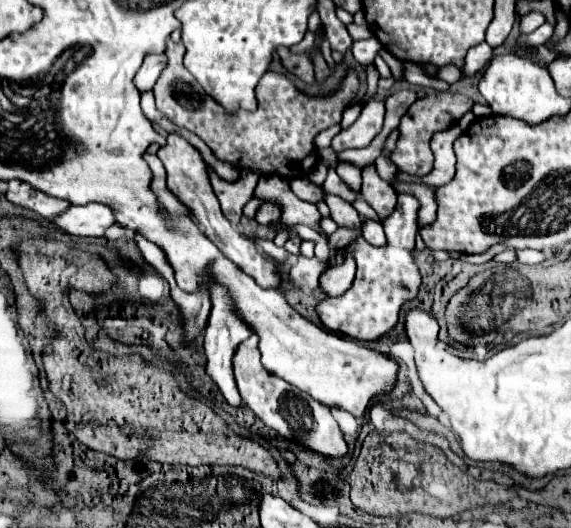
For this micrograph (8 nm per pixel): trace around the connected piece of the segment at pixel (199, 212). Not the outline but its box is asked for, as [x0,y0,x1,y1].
[158,131,280,287]

